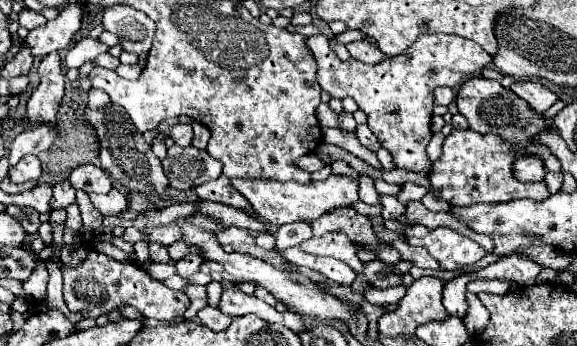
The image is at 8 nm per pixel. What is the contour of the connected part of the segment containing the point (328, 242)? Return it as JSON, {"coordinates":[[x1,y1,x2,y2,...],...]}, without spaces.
{"coordinates":[[330,232,326,236,322,236,322,238,314,236,314,238,306,240,306,242,302,242,300,248,304,252,312,254,312,256,330,256,330,258,346,262,356,272,364,272,374,288,390,288,390,286,398,286,400,284,398,276,390,276,388,280,376,280,376,272,380,272,386,266,380,260,378,262,370,262,370,264,362,264,358,260,358,256,354,254,354,244,350,242,350,238,344,232]]}

